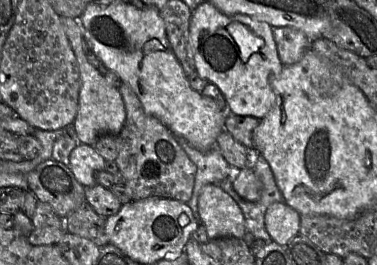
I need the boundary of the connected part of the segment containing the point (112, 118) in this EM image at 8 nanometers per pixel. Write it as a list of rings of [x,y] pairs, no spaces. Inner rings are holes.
[[[60,17],[75,54],[80,73],[79,105],[73,126],[81,143],[93,145],[102,135],[118,135],[121,132],[126,120],[125,105],[119,90],[109,84],[104,75],[88,62],[82,47],[82,28],[79,21],[70,17]]]

